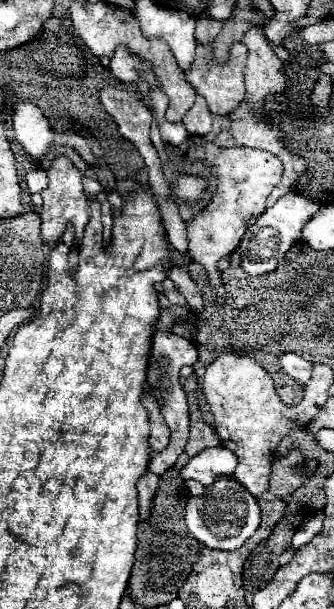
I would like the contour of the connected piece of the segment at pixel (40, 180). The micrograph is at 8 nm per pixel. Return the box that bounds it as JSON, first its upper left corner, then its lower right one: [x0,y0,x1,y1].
[26,168,48,192]

